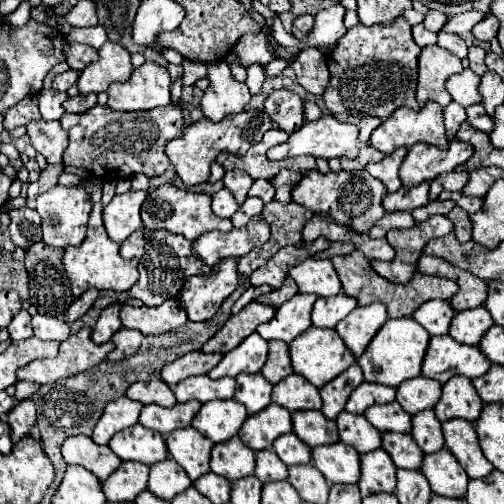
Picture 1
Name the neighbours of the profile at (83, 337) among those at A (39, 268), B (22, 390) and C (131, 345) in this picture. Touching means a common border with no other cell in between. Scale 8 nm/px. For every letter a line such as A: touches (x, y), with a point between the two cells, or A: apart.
A: apart
B: touches (29, 381)
C: touches (112, 349)

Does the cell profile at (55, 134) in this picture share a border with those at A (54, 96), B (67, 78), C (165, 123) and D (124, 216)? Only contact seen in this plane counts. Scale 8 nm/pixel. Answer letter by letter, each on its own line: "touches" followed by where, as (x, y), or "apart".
A: touches (50, 120)
B: apart
C: touches (68, 139)
D: apart

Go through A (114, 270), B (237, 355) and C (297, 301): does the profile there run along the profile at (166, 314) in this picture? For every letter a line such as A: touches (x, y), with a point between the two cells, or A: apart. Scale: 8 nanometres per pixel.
A: touches (114, 291)
B: apart
C: apart

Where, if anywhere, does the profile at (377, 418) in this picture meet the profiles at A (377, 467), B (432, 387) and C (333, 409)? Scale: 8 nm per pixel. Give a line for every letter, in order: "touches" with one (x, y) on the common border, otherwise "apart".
A: apart
B: touches (402, 408)
C: apart

